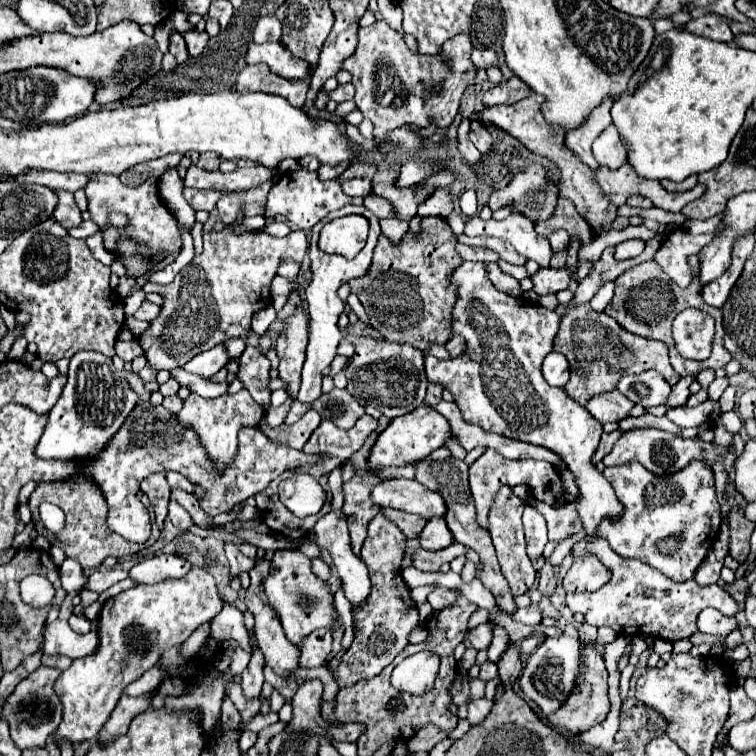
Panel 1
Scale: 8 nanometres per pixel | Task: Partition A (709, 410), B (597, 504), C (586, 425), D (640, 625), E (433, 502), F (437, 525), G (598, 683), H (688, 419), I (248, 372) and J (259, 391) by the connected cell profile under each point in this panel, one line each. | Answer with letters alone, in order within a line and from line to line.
A H
B C
D
E
F
G
I J

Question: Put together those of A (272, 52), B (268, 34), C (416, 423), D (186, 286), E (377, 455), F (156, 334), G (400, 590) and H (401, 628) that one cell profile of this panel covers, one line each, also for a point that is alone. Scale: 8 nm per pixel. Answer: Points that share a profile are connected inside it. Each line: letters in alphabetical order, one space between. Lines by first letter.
A
B
C E
D F
G H

